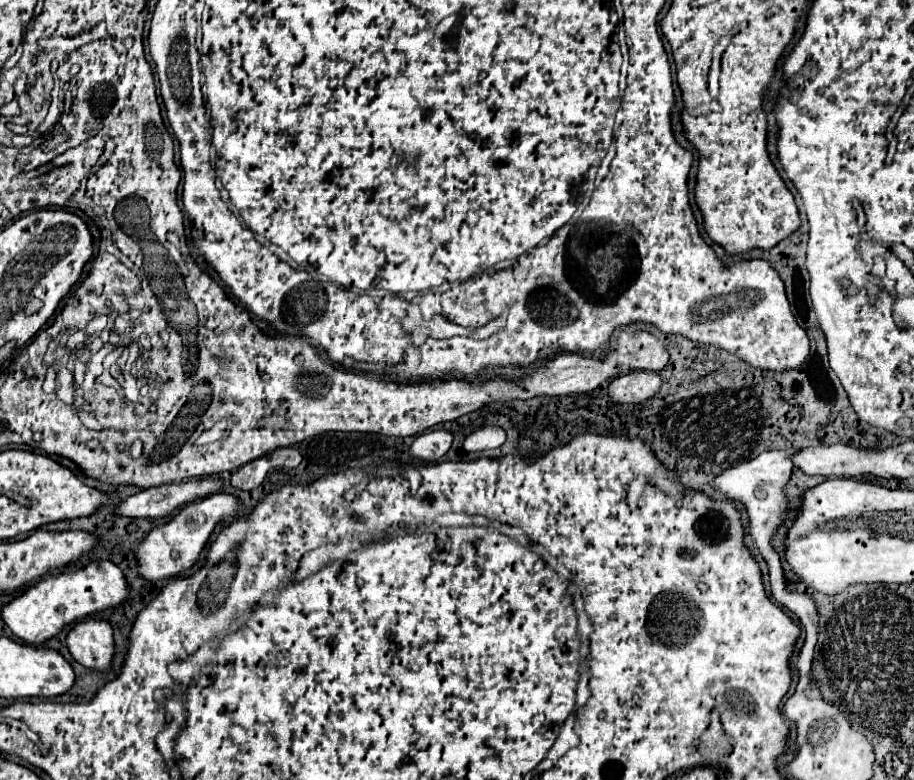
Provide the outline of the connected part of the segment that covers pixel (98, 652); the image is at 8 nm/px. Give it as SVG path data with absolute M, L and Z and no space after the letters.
M86 618L78 622L68 638L68 650L76 662L90 670L110 672L114 660L114 634L106 620Z

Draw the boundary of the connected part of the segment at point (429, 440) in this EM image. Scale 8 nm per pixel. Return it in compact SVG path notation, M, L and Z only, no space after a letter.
M434 430L418 436L410 446L410 456L420 462L436 462L442 458L452 444L452 434L448 430Z

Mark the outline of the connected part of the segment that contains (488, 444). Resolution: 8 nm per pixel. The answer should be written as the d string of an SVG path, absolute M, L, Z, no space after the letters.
M482 427L465 439L466 452L494 450L506 442L506 432L500 427Z

